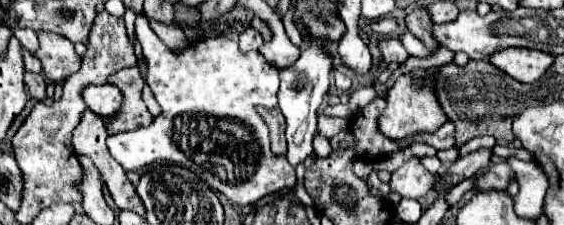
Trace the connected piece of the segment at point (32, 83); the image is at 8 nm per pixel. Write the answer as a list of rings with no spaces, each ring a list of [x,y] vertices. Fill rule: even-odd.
[[[26,71],[26,77],[24,77],[24,83],[30,91],[30,95],[38,101],[44,101],[44,95],[46,95],[46,81],[44,81],[44,75],[32,75]]]

